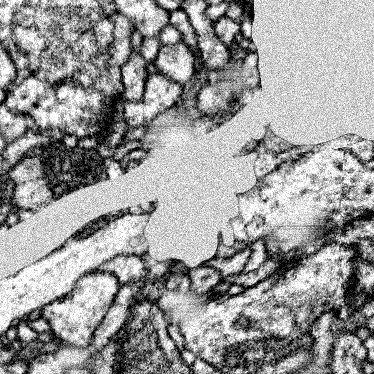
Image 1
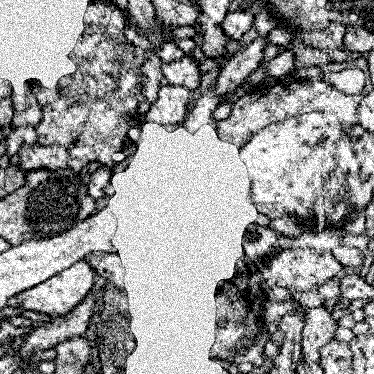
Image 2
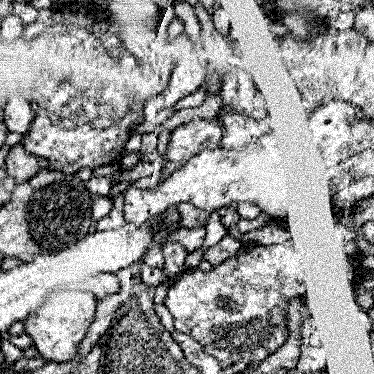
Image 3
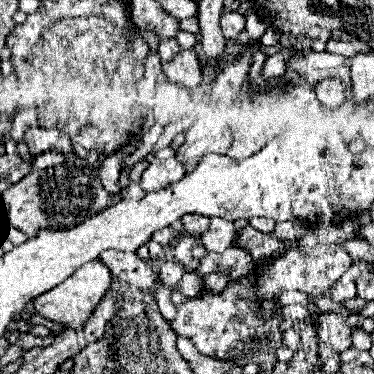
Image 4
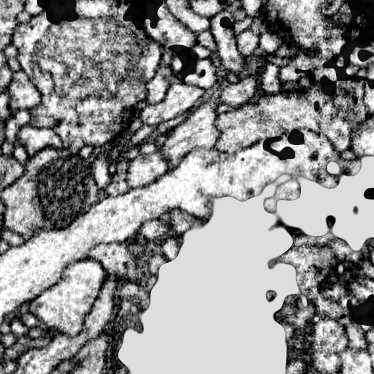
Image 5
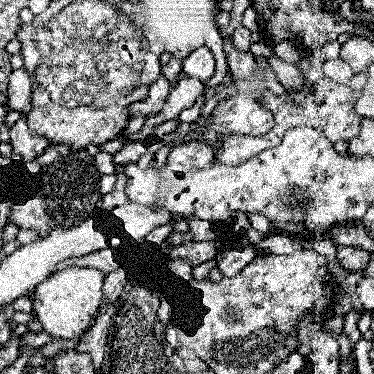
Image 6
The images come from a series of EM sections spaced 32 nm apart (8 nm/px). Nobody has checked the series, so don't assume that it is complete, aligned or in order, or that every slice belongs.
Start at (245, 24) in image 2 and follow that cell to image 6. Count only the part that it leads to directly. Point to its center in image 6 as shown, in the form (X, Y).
(242, 38)

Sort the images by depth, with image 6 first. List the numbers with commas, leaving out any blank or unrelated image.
6, 3, 1, 5, 4, 2

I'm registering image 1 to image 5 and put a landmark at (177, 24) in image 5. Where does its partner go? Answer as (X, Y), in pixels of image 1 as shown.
(144, 0)

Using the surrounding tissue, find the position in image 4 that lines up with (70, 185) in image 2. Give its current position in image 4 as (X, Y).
(79, 174)

